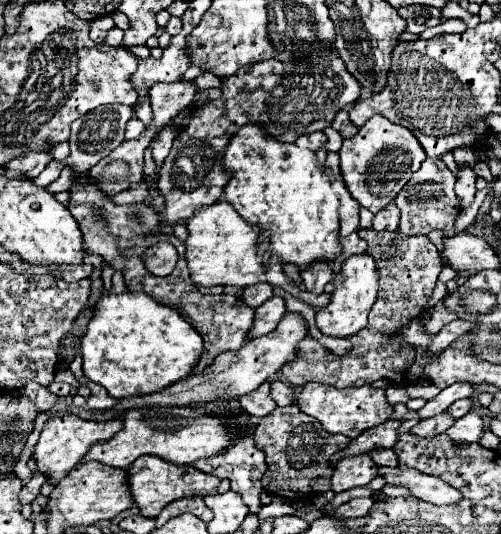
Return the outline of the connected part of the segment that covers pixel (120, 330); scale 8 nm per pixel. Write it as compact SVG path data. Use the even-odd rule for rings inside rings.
M145 292L105 294L81 340L83 374L117 400L153 394L187 378L201 352L203 340L197 330L177 310L155 302Z

